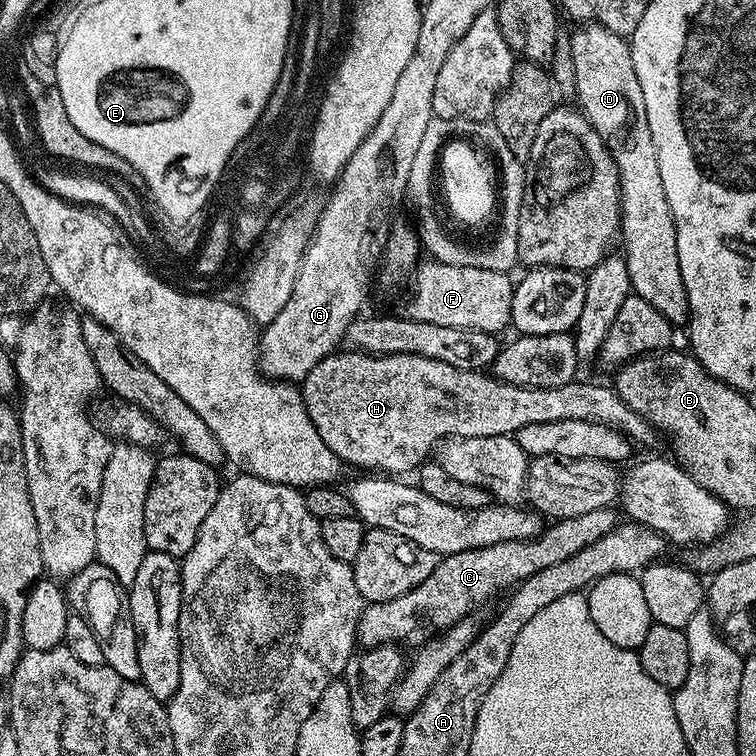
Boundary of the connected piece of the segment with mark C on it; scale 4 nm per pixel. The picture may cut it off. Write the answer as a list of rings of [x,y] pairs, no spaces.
[[[609,506],[590,510],[590,514],[578,514],[574,518],[549,523],[533,540],[498,542],[498,546],[482,546],[478,550],[462,550],[462,554],[450,554],[440,559],[430,578],[414,590],[402,594],[402,598],[390,598],[390,602],[368,604],[356,624],[356,639],[364,648],[376,648],[380,644],[396,644],[408,640],[423,628],[443,630],[458,623],[465,616],[475,613],[479,604],[487,602],[499,592],[507,593],[526,578],[554,566],[554,562],[566,562],[578,550],[586,550],[590,542],[598,542],[617,528],[617,509]]]

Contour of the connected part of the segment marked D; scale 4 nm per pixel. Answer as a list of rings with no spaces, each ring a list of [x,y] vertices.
[[[595,22],[577,28],[580,29],[573,34],[572,41],[566,44],[573,56],[575,103],[590,126],[598,130],[614,158],[614,166],[618,166],[619,239],[622,244],[624,240],[622,257],[629,272],[631,291],[650,302],[650,306],[673,326],[687,325],[688,295],[686,282],[682,282],[682,266],[678,266],[678,234],[670,202],[666,202],[666,190],[662,190],[662,174],[658,170],[654,138],[646,116],[646,98],[642,98],[638,74],[634,74],[632,45],[625,37]]]

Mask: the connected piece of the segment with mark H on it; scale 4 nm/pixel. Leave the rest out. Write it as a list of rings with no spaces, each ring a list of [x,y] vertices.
[[[337,350],[322,358],[302,382],[302,391],[310,422],[322,434],[322,442],[334,450],[345,465],[360,466],[376,474],[404,474],[419,469],[433,455],[441,442],[454,436],[512,436],[522,426],[534,426],[534,422],[560,422],[566,418],[582,418],[598,422],[618,430],[633,445],[652,444],[658,433],[646,418],[634,414],[617,394],[615,387],[604,384],[580,384],[573,382],[553,388],[527,388],[497,380],[491,374],[471,368],[450,366],[434,358],[418,354],[390,354],[374,356],[371,352]]]

